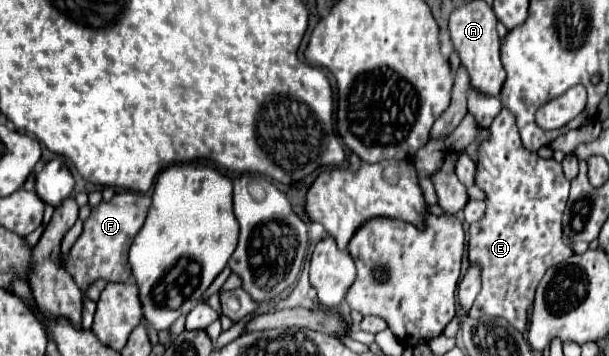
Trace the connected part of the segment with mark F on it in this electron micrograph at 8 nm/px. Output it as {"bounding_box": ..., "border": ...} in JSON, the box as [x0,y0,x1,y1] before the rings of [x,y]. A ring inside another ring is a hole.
{"bounding_box":[62,192,152,290],"border":[[[118,192],[110,202],[100,202],[100,206],[92,210],[88,220],[84,222],[84,232],[70,250],[70,256],[62,260],[64,268],[72,274],[82,290],[86,290],[88,284],[98,278],[104,278],[108,282],[124,282],[132,276],[128,250],[146,220],[150,204],[152,200],[146,194]]]}

